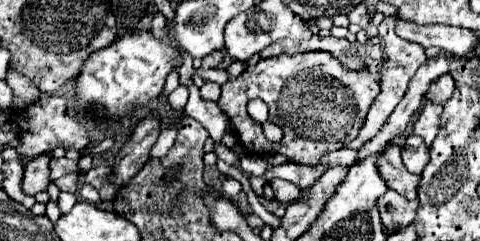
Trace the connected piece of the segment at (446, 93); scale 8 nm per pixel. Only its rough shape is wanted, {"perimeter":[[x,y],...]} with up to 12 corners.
{"perimeter":[[449,74],[431,82],[425,98],[445,104],[453,94]]}

